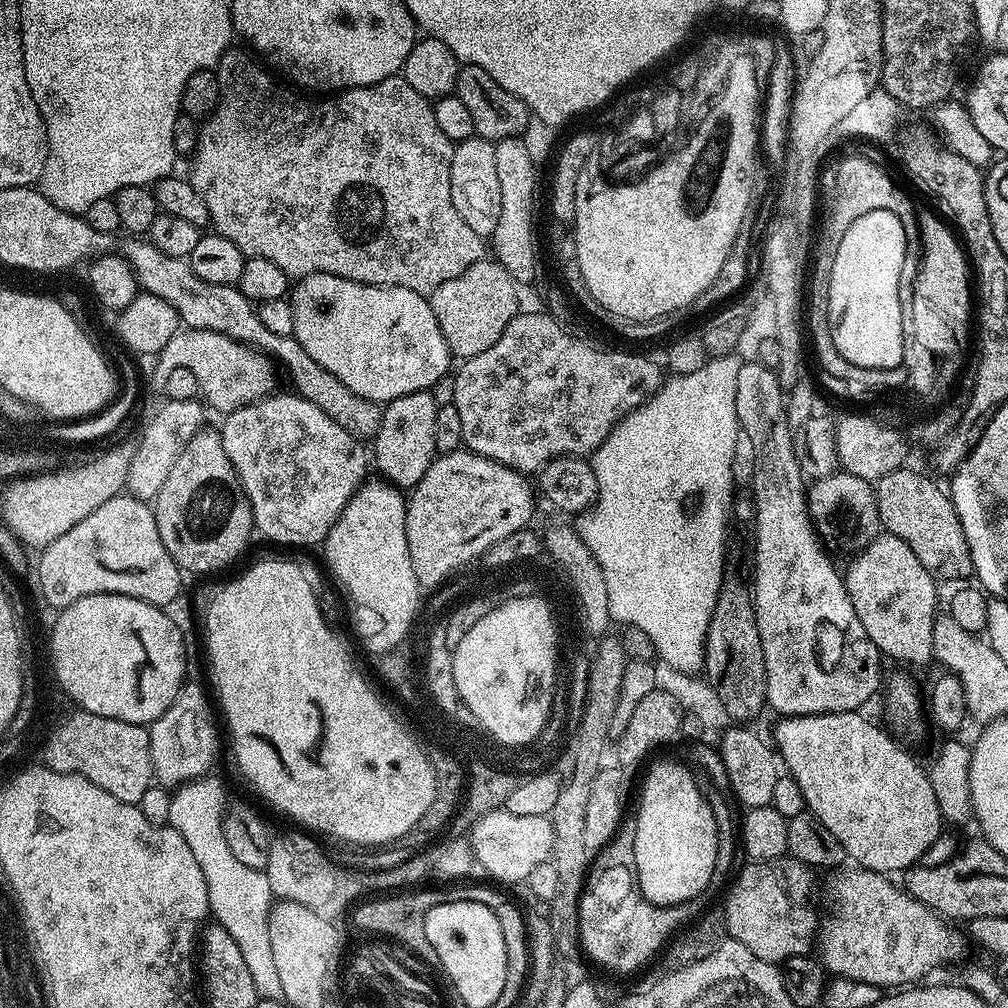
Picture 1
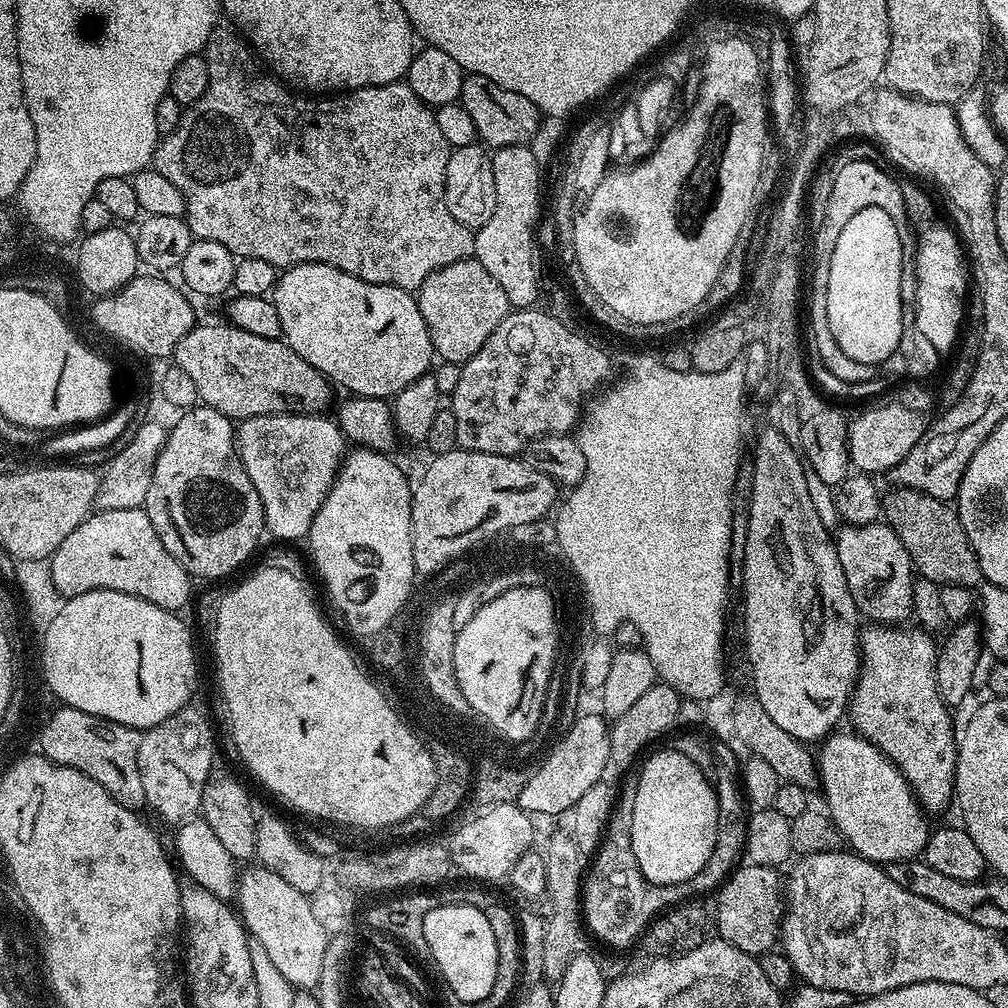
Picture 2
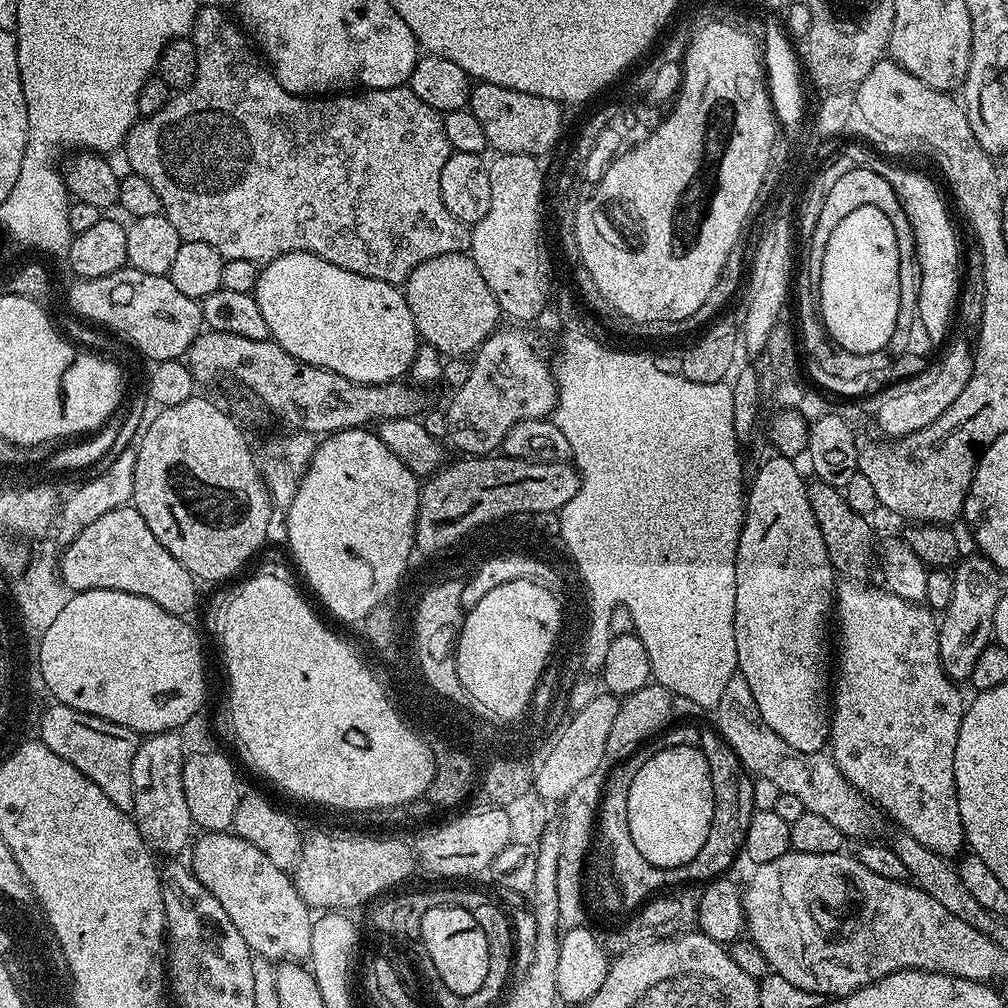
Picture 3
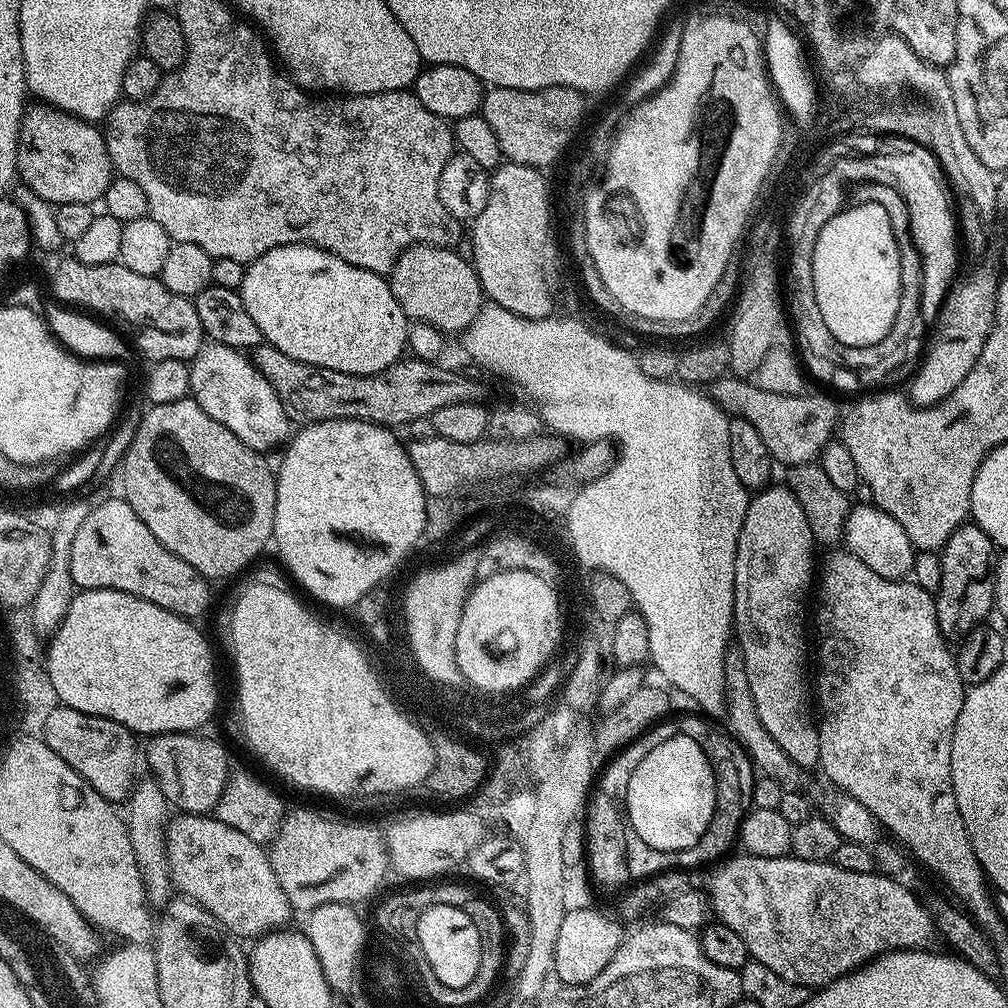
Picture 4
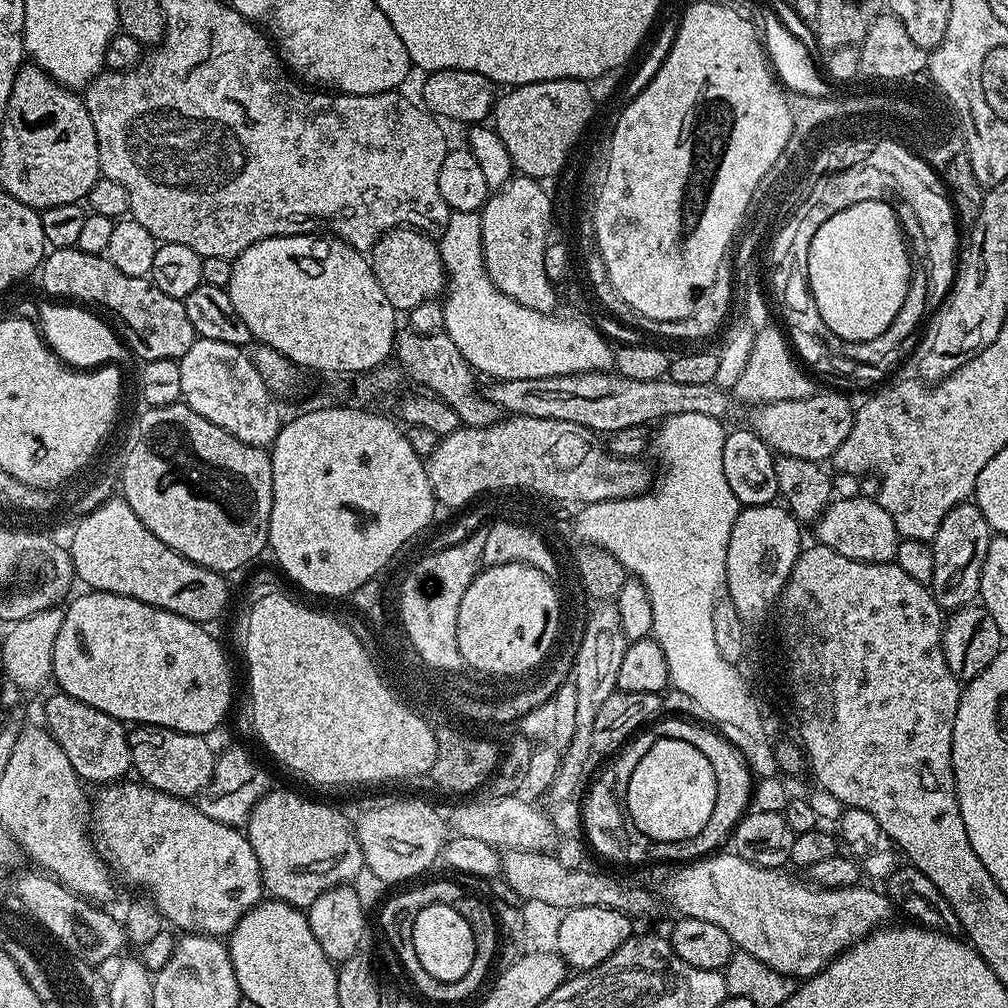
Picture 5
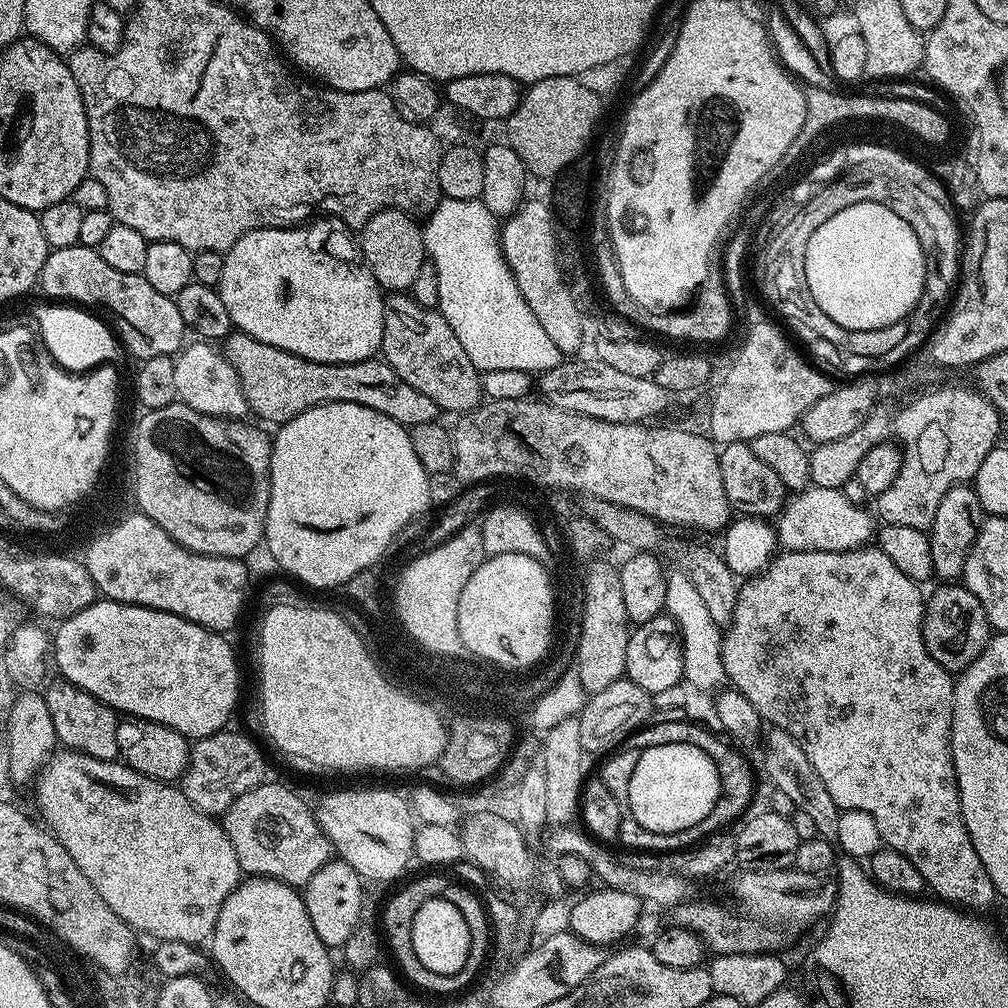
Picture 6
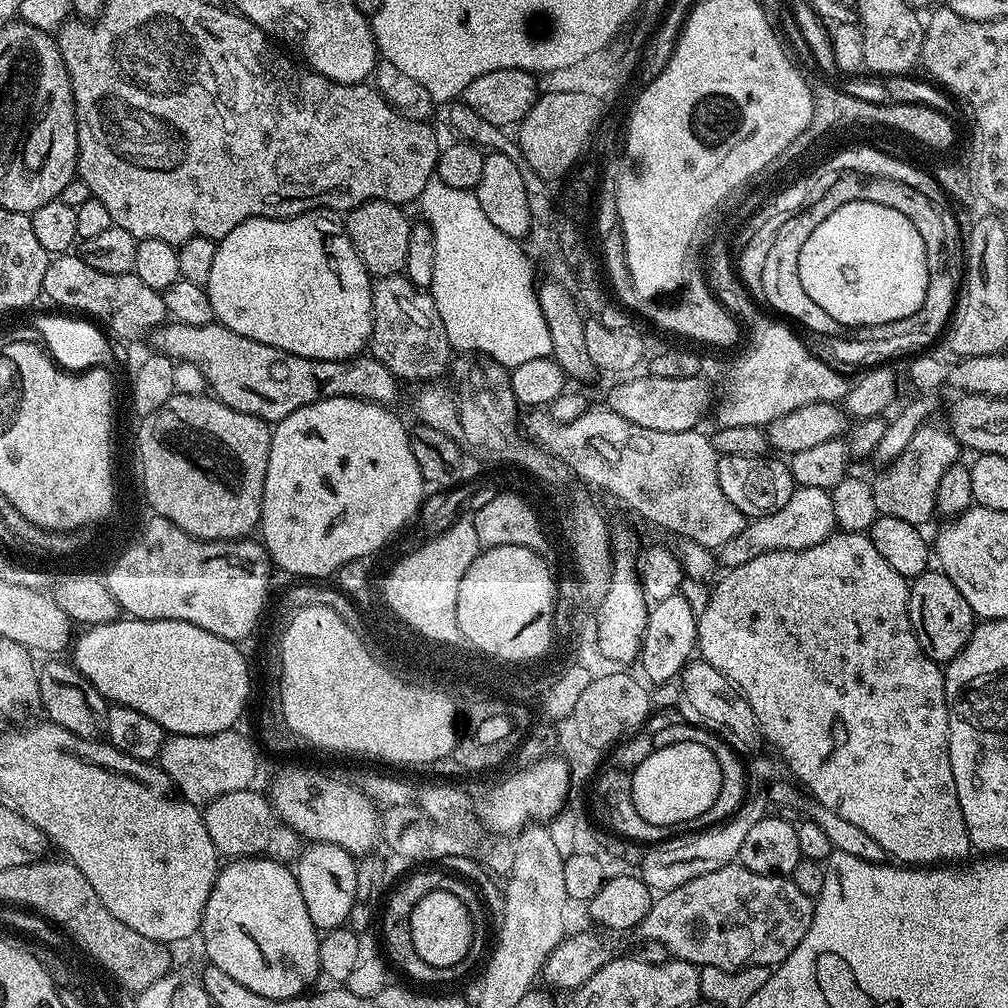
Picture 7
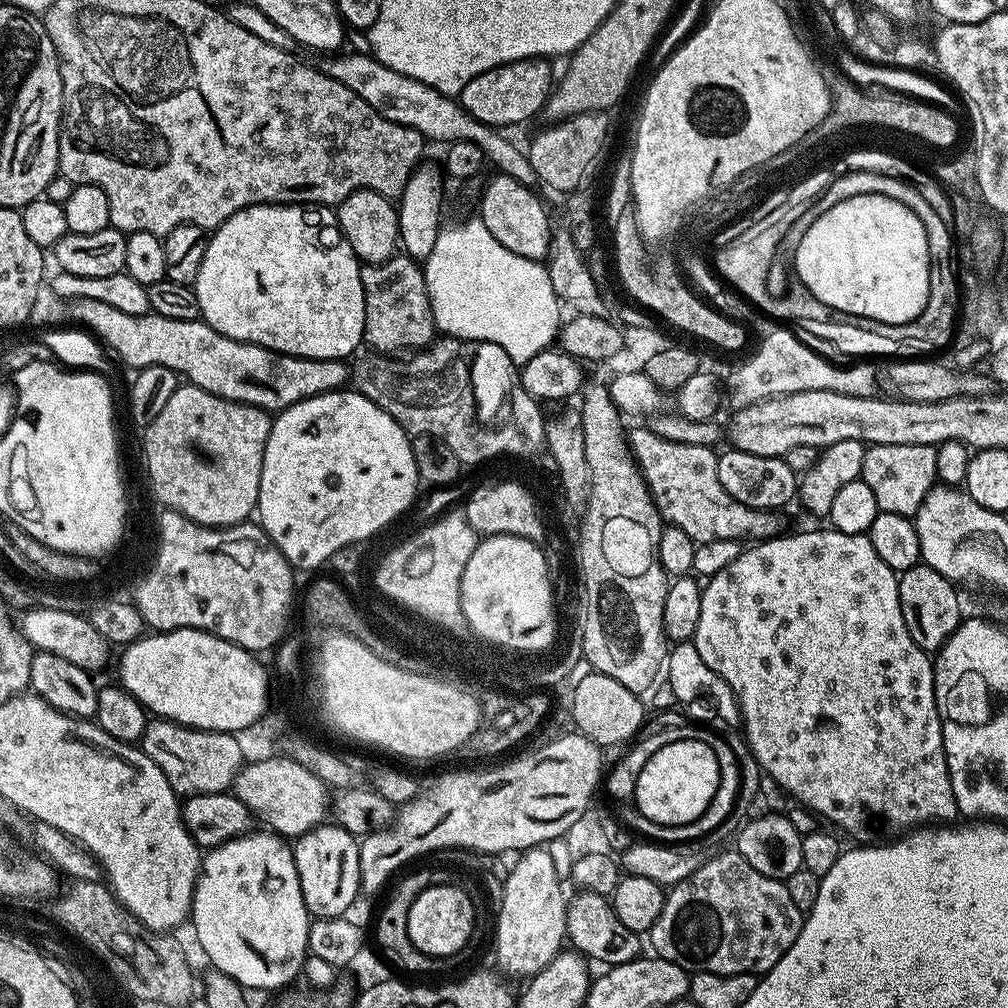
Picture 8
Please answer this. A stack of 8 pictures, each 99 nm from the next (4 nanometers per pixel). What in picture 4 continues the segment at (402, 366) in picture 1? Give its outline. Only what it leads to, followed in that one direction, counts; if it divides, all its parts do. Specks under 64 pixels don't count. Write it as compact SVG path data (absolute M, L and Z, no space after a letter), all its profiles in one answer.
M287 244L262 254L245 267L238 291L261 337L298 362L342 374L373 375L400 360L408 347L410 321L402 306L398 306L387 279L381 273L350 266L342 257L313 244Z

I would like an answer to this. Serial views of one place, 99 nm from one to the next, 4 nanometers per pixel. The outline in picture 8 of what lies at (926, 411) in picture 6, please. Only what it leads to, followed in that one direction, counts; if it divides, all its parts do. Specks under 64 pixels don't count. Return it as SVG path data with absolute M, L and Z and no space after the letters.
M874 444L865 447L860 479L870 486L882 512L915 517L926 494L937 483L936 448L933 446L886 446Z

